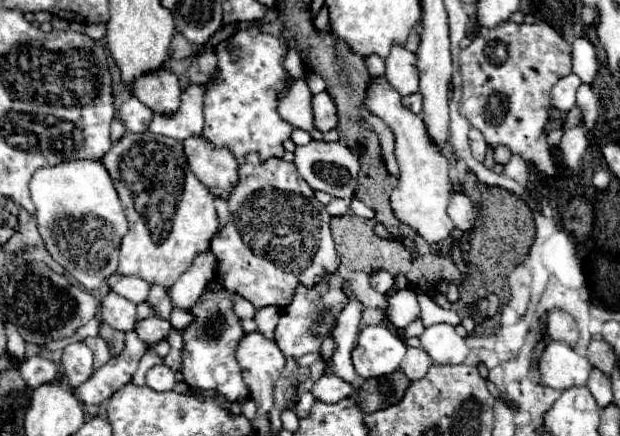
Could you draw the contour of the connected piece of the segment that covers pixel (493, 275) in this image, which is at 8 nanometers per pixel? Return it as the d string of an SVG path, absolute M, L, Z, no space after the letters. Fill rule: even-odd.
M468 175L464 183L464 193L470 195L474 203L480 203L480 221L482 227L478 227L480 233L474 233L474 239L470 243L468 251L468 277L460 285L460 299L466 305L474 305L480 299L484 299L490 293L502 295L508 291L506 275L516 265L520 265L534 241L534 219L528 205L516 197L510 191L504 191L500 187L486 187L474 179L474 175Z

